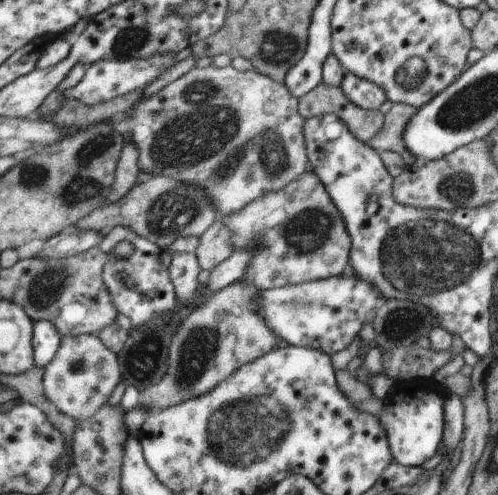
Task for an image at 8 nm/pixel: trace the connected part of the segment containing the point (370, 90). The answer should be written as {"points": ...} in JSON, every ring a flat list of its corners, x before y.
{"points":[[345,72,339,86,348,101,367,110,378,110,388,98,382,86,354,72]]}

